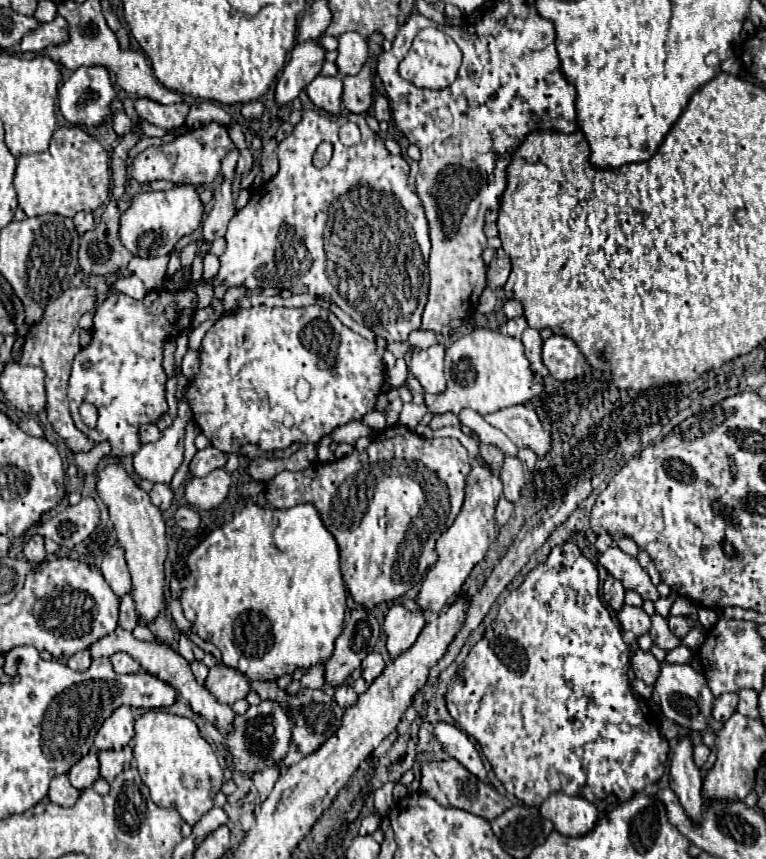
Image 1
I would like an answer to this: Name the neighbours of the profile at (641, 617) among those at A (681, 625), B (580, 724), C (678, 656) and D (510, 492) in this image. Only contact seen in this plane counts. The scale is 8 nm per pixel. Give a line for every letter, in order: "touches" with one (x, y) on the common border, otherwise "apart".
A: apart
B: touches (617, 622)
C: apart
D: apart

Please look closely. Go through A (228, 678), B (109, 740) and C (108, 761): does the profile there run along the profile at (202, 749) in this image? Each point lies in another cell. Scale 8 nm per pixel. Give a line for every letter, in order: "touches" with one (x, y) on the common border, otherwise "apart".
A: apart
B: touches (134, 732)
C: touches (133, 753)

